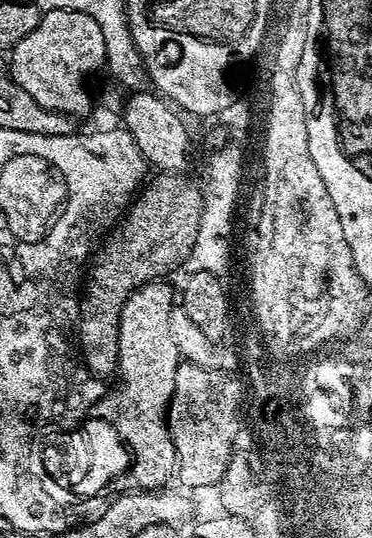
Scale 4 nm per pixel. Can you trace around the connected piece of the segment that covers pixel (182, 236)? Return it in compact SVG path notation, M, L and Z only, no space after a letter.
M157 174L153 181L150 179L136 193L135 199L130 203L123 219L108 233L107 239L96 249L95 255L88 265L87 275L83 280L81 310L75 336L79 341L79 355L85 369L92 376L106 378L105 376L114 375L117 372L119 322L129 293L139 290L144 284L151 283L152 280L168 277L168 272L175 271L177 267L180 269L192 252L200 224L202 189L198 185L193 185L187 177L188 175L185 174Z

